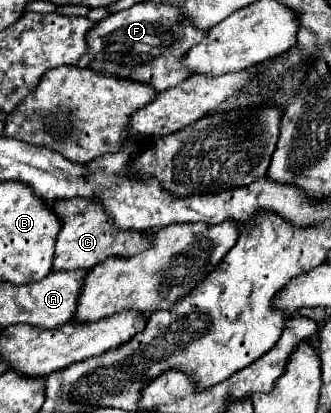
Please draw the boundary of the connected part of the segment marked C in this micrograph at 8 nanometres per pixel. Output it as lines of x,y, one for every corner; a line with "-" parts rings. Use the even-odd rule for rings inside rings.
72,197
72,199
54,199
52,210
62,221
62,231
58,233
56,241
56,255
54,255
54,271
74,271
74,269
92,269
96,263
106,261
114,255
136,255
152,245
152,232
136,233
136,231
124,231
116,229
112,217
104,213
106,209
100,205
100,201
84,199
84,197

